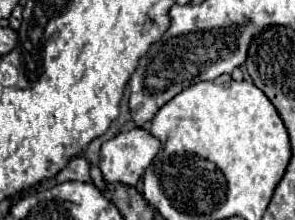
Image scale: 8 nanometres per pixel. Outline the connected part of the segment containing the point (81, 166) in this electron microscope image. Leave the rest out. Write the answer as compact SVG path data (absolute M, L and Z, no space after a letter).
M79 154L79 156L73 156L65 168L61 168L57 172L57 182L67 182L67 180L79 180L79 182L91 182L89 178L89 168L91 164Z

